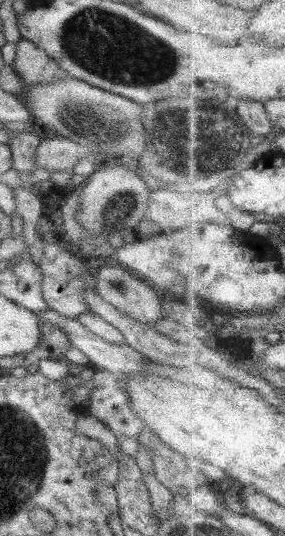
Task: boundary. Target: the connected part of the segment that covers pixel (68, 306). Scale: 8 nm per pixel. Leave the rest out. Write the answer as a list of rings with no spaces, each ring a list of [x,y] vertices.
[[[57,242],[44,245],[44,257],[37,266],[43,275],[42,296],[48,308],[73,319],[90,310],[90,305],[86,303],[84,296],[86,290],[94,290],[94,294],[98,294],[94,265],[87,266],[86,261],[82,262],[80,258],[71,254],[64,246],[58,245]]]

